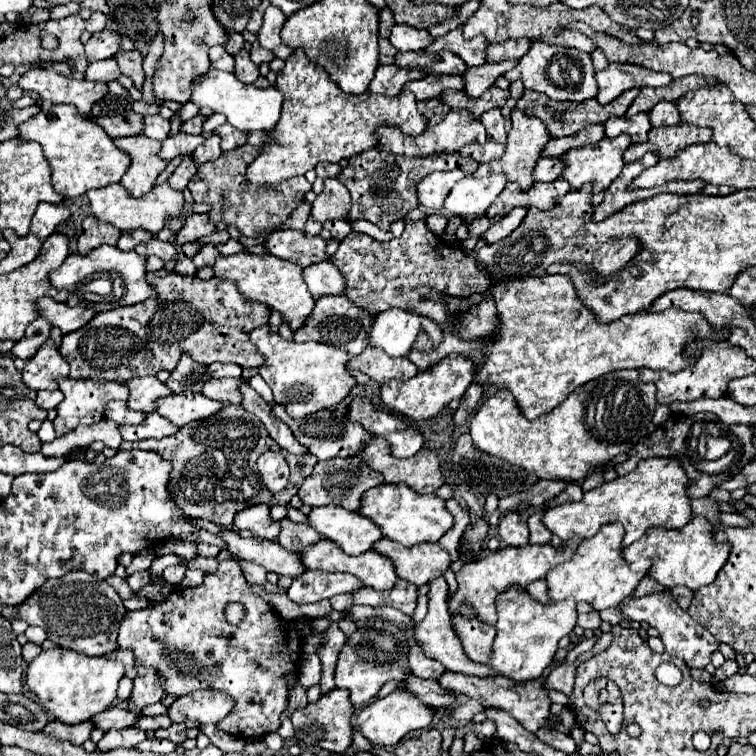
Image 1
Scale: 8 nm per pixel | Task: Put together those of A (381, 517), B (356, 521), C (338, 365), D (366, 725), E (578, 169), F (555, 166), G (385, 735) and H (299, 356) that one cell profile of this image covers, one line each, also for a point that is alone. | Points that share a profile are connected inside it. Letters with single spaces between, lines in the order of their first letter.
A
B
C H
D G
E
F

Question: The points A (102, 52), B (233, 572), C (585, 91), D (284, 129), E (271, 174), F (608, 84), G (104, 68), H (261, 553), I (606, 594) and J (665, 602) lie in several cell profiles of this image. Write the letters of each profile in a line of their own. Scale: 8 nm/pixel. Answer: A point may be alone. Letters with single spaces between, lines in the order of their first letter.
A
B
C
D E
F
G
H
I
J

